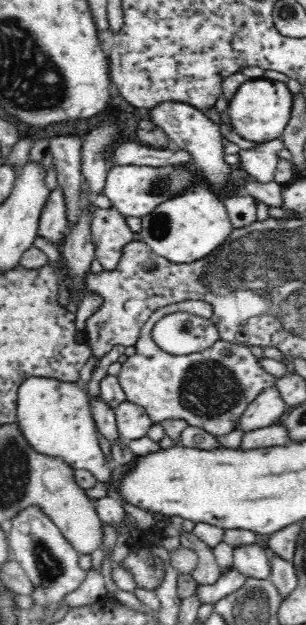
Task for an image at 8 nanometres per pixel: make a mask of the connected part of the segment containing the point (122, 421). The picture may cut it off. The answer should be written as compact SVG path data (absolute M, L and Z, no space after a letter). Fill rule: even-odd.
M124 401L114 410L118 431L124 440L136 440L147 436L148 429L153 425L148 413L139 404Z

